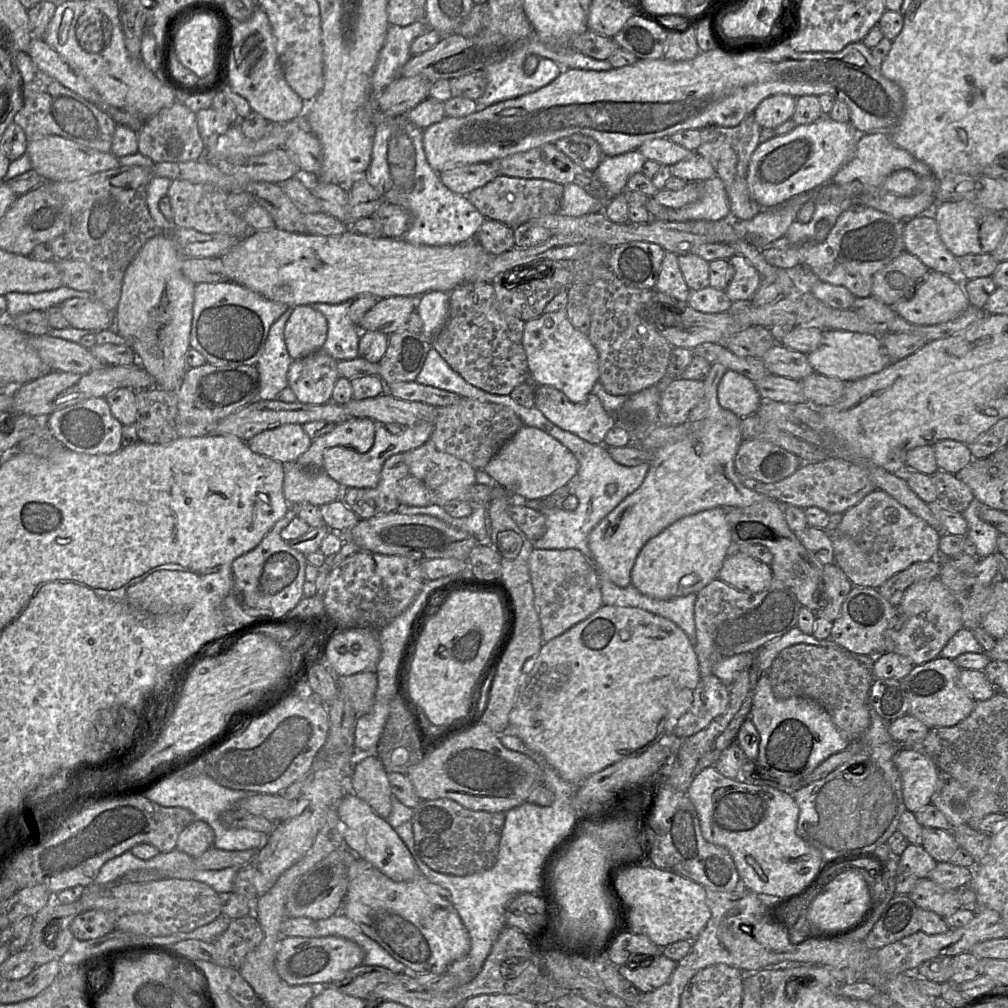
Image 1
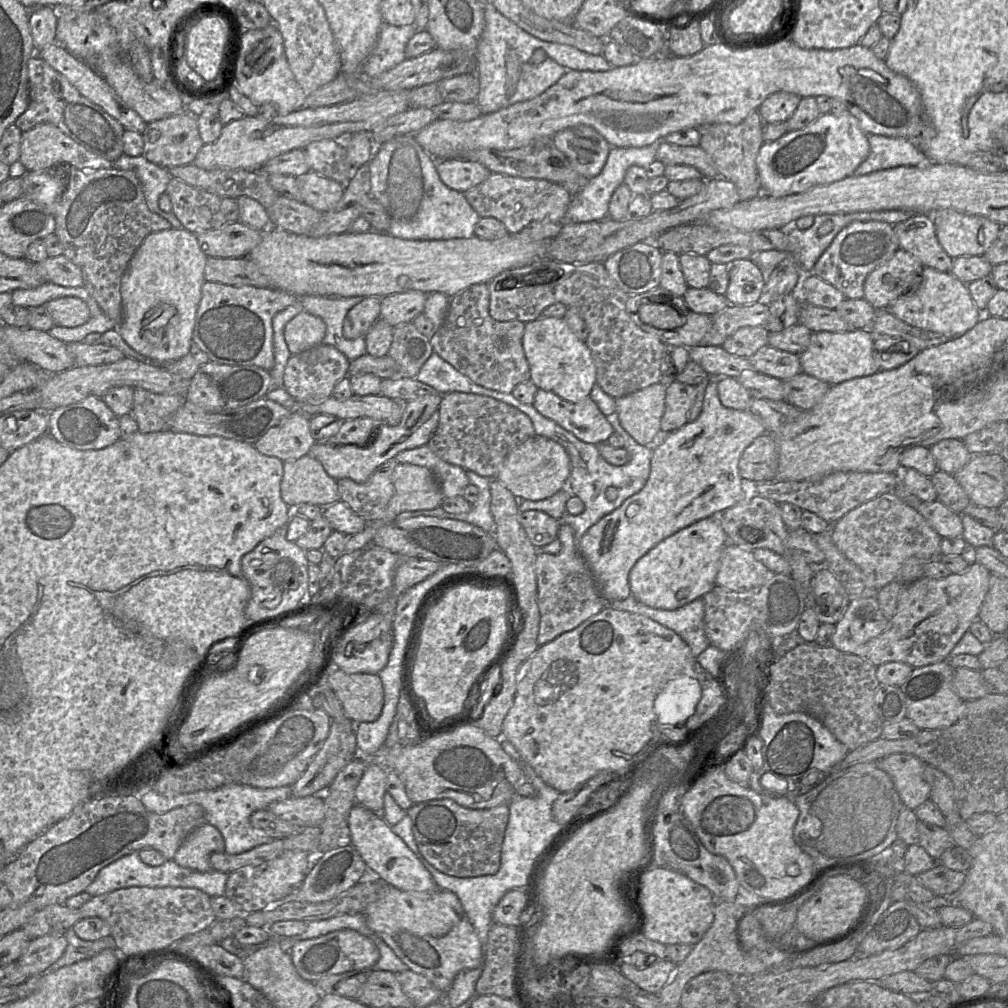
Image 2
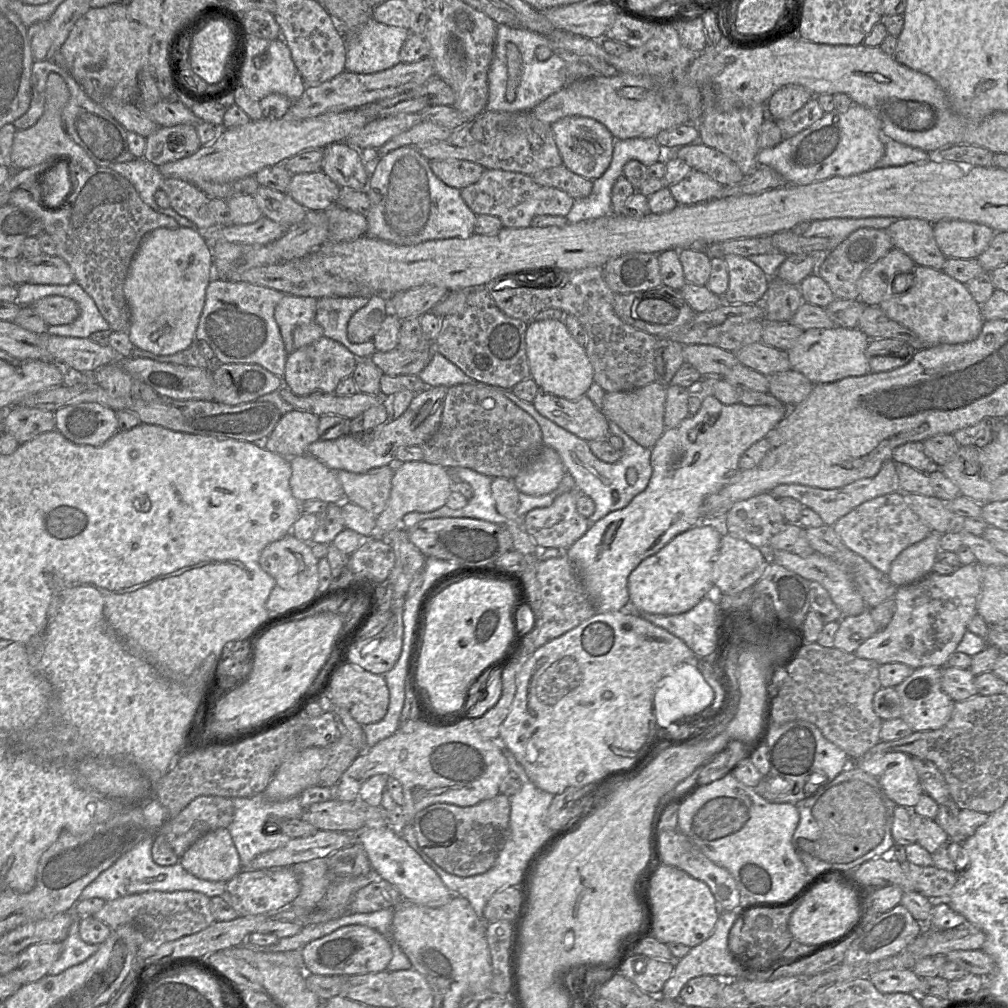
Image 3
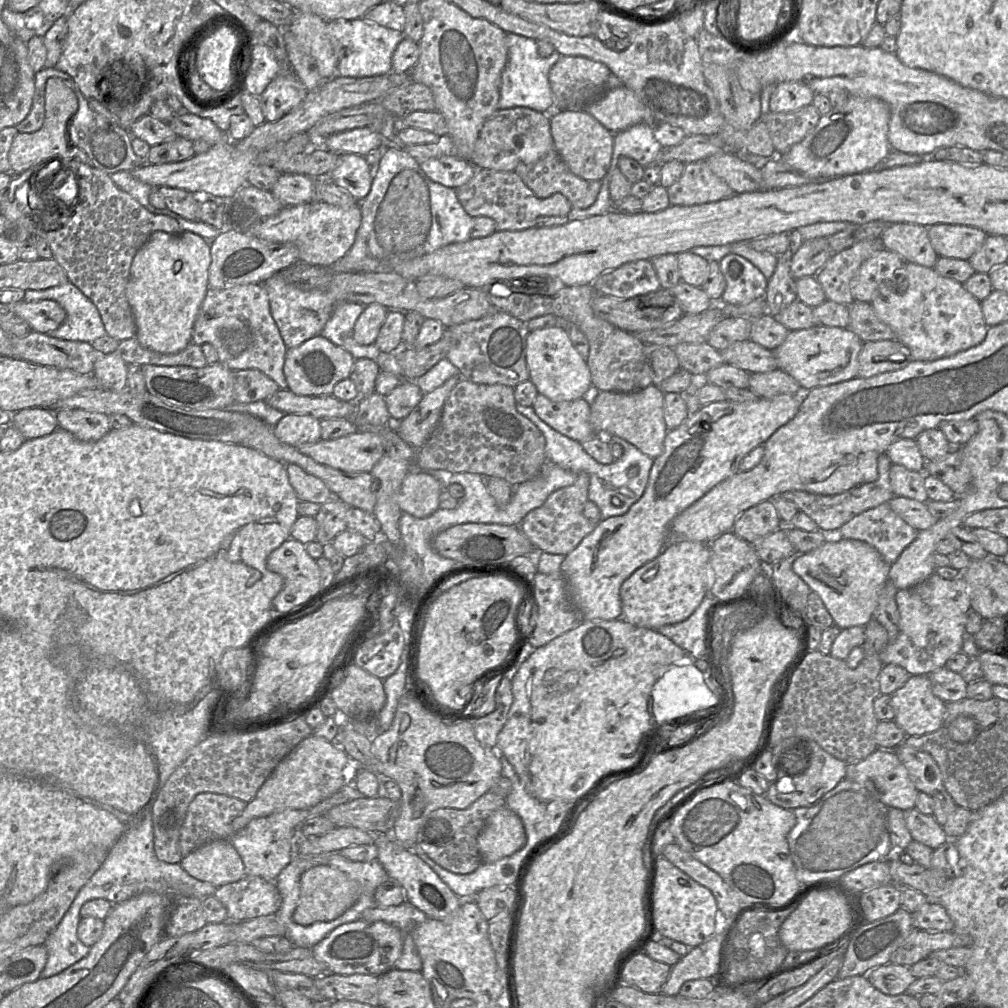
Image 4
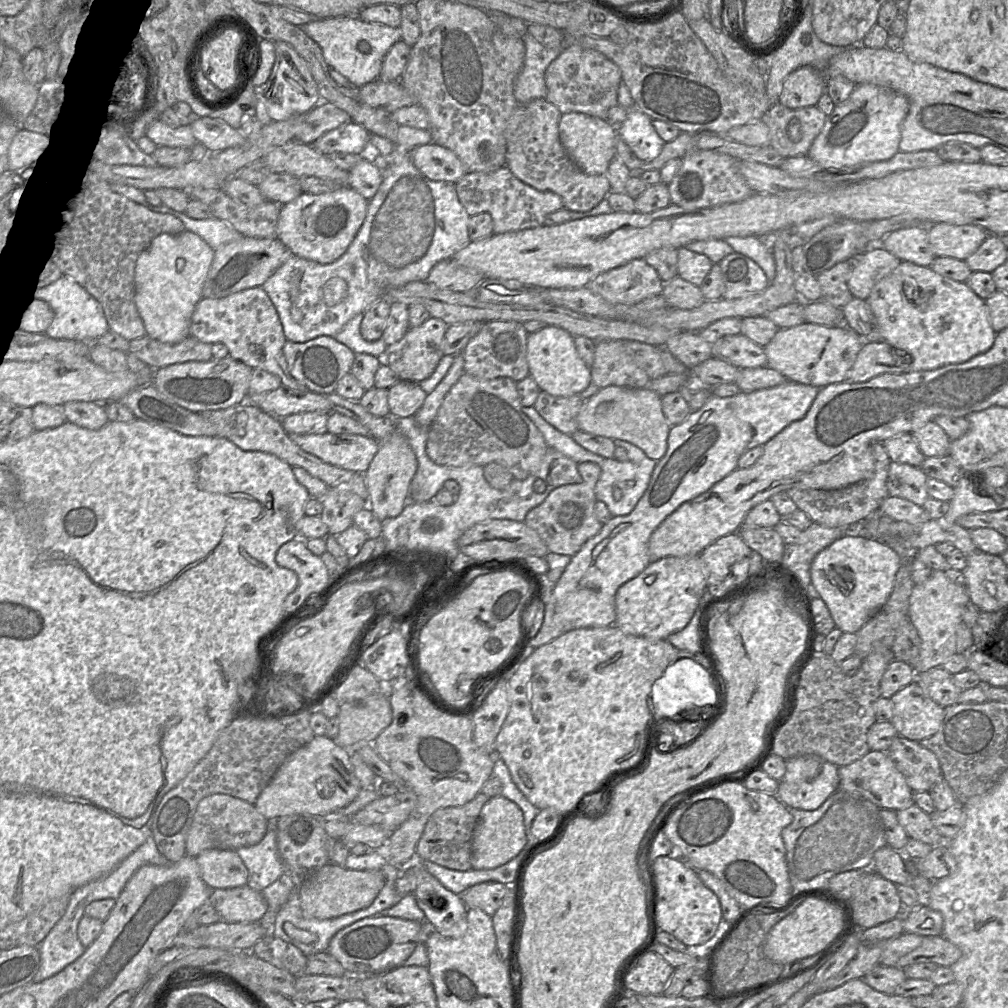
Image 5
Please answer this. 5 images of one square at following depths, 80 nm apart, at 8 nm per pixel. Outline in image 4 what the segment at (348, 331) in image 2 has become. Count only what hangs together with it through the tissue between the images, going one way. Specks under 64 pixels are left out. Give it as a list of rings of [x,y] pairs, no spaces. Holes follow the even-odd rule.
[[[371,303],[364,307],[353,328],[353,339],[360,345],[375,342],[386,319],[388,309],[379,304]]]

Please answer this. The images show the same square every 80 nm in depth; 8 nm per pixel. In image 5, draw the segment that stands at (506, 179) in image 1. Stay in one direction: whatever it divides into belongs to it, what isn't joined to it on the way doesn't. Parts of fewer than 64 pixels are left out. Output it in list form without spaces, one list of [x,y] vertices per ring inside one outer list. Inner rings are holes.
[[[506,166],[493,172],[467,172],[455,187],[459,201],[470,217],[480,213],[491,215],[495,234],[542,226],[548,214],[564,208],[558,194],[532,188],[515,177]]]

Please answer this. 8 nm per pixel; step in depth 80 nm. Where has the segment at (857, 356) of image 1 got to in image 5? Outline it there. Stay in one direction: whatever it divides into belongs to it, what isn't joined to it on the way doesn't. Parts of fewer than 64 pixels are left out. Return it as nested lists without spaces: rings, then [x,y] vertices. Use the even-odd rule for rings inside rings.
[[[804,322],[791,328],[779,329],[773,339],[763,348],[767,356],[766,366],[781,373],[788,381],[823,388],[833,383],[846,381],[847,373],[852,368],[864,342],[857,333],[843,324],[824,326]]]

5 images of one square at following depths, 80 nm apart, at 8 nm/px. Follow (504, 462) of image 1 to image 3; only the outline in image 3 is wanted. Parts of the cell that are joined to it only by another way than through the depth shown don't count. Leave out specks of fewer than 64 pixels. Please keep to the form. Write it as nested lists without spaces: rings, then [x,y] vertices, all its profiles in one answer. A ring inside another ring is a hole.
[[[543,446],[513,481],[520,493],[538,497],[557,489],[566,473],[559,454]]]

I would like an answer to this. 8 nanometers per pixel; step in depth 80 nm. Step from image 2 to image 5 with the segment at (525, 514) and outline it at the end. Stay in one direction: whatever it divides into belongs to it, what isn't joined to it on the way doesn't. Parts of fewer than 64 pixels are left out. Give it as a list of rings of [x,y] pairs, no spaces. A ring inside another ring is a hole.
[[[582,462],[577,467],[583,482],[567,484],[554,489],[543,503],[527,513],[524,520],[527,526],[539,534],[549,552],[552,553],[574,556],[603,527],[603,524],[596,518],[594,511],[597,501],[594,488],[600,477],[601,468],[593,462]]]

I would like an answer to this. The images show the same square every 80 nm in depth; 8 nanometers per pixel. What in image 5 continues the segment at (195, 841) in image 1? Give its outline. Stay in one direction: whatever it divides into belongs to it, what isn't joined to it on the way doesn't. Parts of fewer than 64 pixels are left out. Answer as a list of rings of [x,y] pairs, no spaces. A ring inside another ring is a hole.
[[[210,849],[195,858],[203,881],[212,890],[249,883],[249,871],[235,850]]]

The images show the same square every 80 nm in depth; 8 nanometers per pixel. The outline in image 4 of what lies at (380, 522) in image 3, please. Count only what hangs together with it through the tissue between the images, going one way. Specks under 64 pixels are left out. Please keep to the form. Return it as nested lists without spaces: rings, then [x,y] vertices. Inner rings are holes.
[[[413,465],[396,494],[396,503],[402,513],[418,518],[427,517],[439,508],[442,490],[435,477]]]

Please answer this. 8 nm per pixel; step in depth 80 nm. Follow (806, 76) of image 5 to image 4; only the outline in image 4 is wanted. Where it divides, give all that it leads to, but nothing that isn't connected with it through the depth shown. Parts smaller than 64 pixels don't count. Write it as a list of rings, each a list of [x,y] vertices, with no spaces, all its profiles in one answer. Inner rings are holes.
[[[790,81],[776,84],[770,98],[772,112],[792,112],[813,102],[815,92],[801,82]]]

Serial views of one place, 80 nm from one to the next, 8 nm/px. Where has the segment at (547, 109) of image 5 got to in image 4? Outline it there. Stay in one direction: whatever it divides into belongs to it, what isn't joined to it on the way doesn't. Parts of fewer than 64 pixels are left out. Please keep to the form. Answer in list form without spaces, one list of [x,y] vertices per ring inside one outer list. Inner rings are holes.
[[[554,147],[532,163],[520,162],[513,171],[537,197],[546,198],[554,193],[561,193],[570,201],[573,208],[583,209],[591,206],[595,202],[601,187],[601,180],[585,180],[573,174]]]

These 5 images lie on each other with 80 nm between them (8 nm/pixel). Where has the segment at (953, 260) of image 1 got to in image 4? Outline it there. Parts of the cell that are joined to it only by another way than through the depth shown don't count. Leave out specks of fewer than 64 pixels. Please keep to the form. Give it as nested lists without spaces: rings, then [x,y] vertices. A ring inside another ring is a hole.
[[[915,223],[888,224],[880,237],[882,248],[899,254],[905,262],[933,268],[939,258],[933,249],[928,235],[928,228]]]

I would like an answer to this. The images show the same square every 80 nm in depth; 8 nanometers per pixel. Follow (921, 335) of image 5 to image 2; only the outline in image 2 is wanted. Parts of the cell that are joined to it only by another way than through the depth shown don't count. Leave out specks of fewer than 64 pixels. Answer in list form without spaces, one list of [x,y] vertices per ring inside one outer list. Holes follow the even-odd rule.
[[[924,267],[921,282],[911,294],[901,295],[889,307],[889,311],[906,324],[954,339],[964,335],[981,319],[983,313],[975,305],[967,289],[950,272]]]

